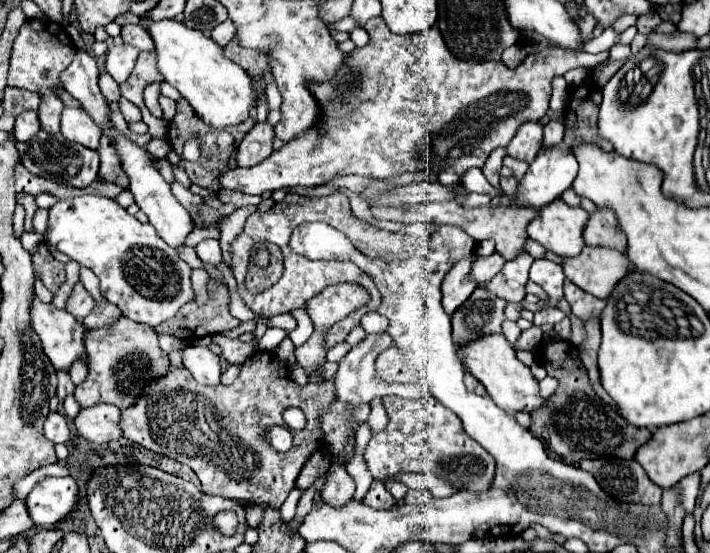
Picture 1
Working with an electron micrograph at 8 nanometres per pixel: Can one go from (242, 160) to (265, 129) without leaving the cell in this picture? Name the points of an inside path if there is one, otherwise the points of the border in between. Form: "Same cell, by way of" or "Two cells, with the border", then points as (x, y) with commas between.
Same cell, by way of (250, 138), (264, 138)

